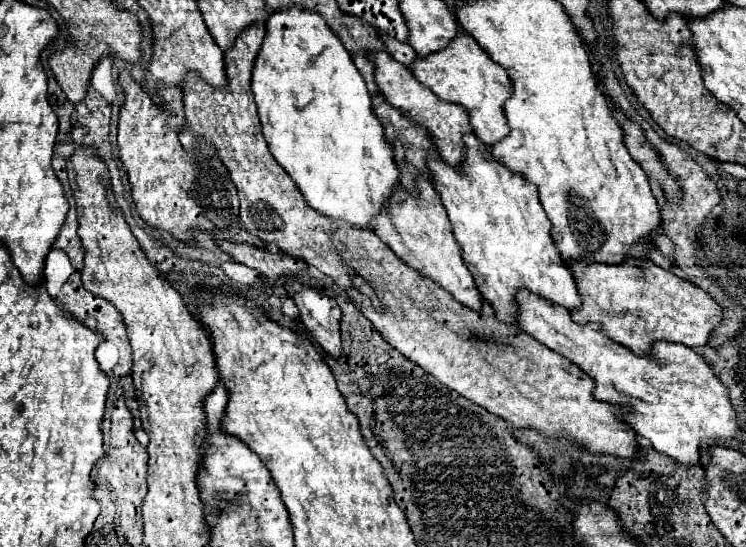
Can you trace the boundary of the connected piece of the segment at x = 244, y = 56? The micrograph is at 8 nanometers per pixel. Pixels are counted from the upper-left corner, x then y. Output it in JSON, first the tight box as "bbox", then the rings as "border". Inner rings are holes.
{"bbox":[179,21,637,459],"border":[[[265,21],[245,27],[245,31],[235,37],[231,51],[227,49],[225,53],[227,85],[223,89],[211,87],[193,71],[183,77],[185,125],[179,135],[181,145],[189,149],[199,139],[207,139],[217,147],[219,159],[239,191],[241,221],[245,223],[245,229],[253,237],[259,237],[265,243],[275,243],[283,253],[303,259],[307,265],[313,265],[331,277],[393,349],[423,367],[443,385],[485,407],[489,413],[507,419],[519,429],[533,427],[549,437],[565,435],[575,447],[585,447],[589,453],[637,459],[637,437],[617,427],[623,419],[615,415],[611,405],[593,399],[591,391],[595,385],[577,365],[547,349],[519,327],[457,303],[443,287],[399,261],[372,229],[325,217],[313,207],[307,207],[299,187],[273,159],[267,147],[249,87],[253,61],[263,37]],[[351,273],[369,281],[383,303],[383,311],[375,311],[371,299],[351,287]]]}

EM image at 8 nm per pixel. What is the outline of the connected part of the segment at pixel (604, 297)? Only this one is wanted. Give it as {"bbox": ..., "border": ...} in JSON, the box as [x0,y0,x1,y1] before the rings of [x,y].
{"bbox":[567,257,721,355],"border":[[[625,257],[619,265],[579,259],[577,263],[567,263],[567,269],[581,297],[581,307],[569,311],[571,319],[575,323],[603,323],[603,331],[611,339],[623,343],[637,355],[645,355],[657,339],[703,347],[711,329],[721,321],[721,309],[703,289],[647,259]]]}

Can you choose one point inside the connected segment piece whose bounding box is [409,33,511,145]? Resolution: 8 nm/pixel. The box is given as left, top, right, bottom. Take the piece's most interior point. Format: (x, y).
(462, 73)

